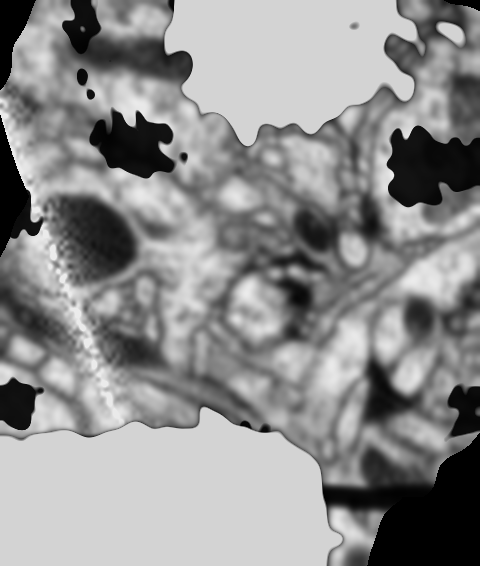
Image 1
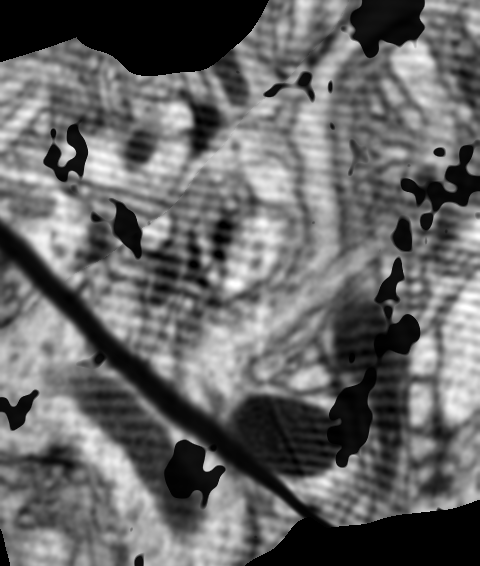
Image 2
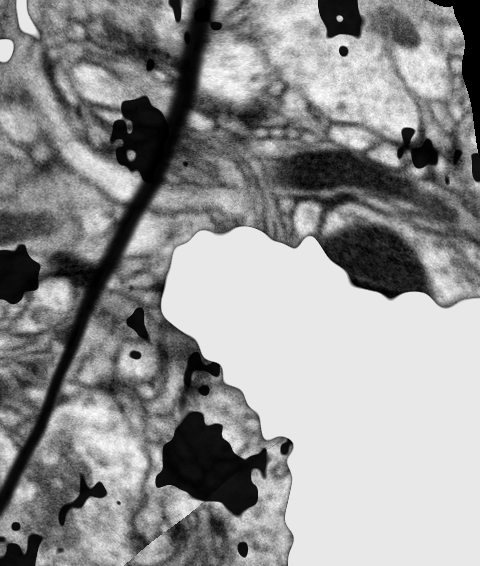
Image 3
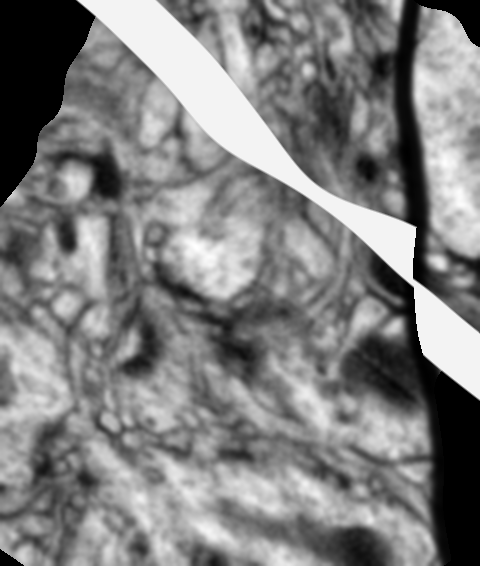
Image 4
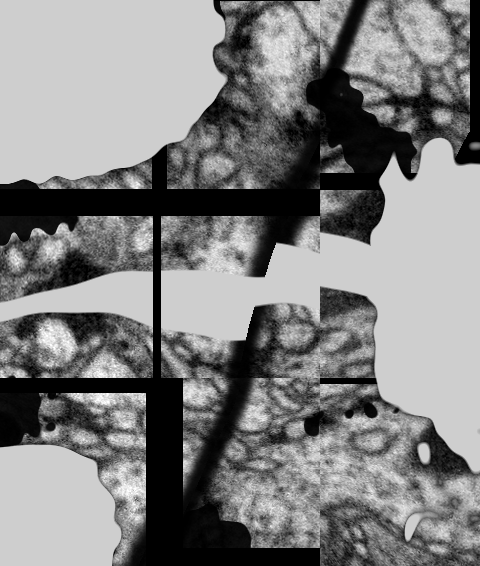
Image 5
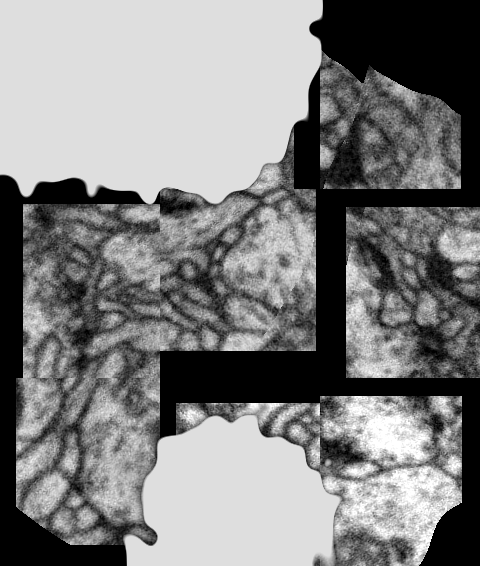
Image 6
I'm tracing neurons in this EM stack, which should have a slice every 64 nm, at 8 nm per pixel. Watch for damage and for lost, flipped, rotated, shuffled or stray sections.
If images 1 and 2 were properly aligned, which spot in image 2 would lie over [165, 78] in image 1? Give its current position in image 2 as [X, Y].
[163, 432]

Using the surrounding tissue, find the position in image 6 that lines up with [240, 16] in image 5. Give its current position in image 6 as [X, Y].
[444, 419]

